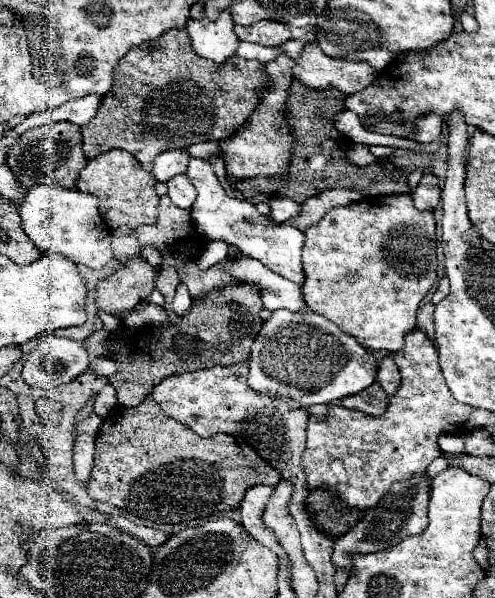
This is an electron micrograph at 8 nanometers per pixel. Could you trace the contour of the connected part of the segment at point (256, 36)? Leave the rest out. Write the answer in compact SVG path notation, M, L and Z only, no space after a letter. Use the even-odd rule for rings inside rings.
M267 19L249 27L235 25L235 33L241 41L251 41L251 43L267 45L267 47L277 47L291 39L287 25L277 23L277 21L267 21Z

